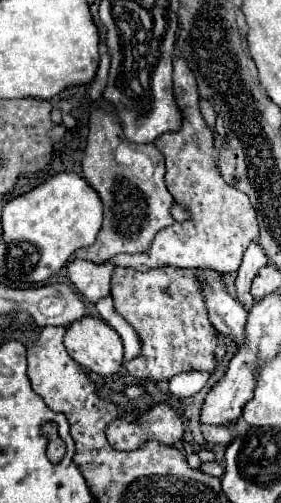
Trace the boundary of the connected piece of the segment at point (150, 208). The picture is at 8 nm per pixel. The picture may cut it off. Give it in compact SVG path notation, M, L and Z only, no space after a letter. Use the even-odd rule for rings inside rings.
M107 106L103 108L103 112L91 110L87 148L85 148L85 156L81 164L83 164L85 180L99 194L105 206L105 218L103 218L103 226L99 230L95 244L91 244L89 248L77 250L75 258L89 260L93 264L103 264L123 252L143 254L149 250L155 234L161 228L171 226L175 222L169 214L173 196L169 194L163 182L163 174L165 174L163 154L153 144L139 146L139 150L145 154L133 150L125 142L119 118L115 116L113 108Z

